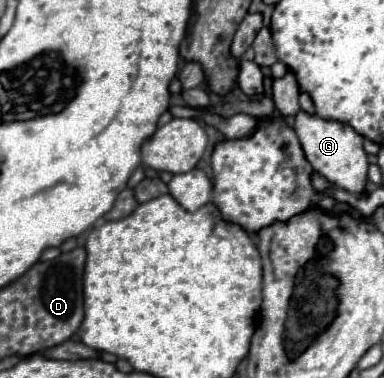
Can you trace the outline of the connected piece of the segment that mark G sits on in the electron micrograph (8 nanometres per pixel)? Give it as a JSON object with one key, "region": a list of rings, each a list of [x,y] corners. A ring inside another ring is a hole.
{"region":[[[300,110],[294,116],[294,130],[304,146],[308,162],[314,166],[318,174],[322,174],[334,186],[348,190],[352,194],[362,194],[366,188],[366,174],[368,174],[368,154],[362,148],[364,138],[350,126],[338,120],[324,120],[316,114],[308,114]]]}

